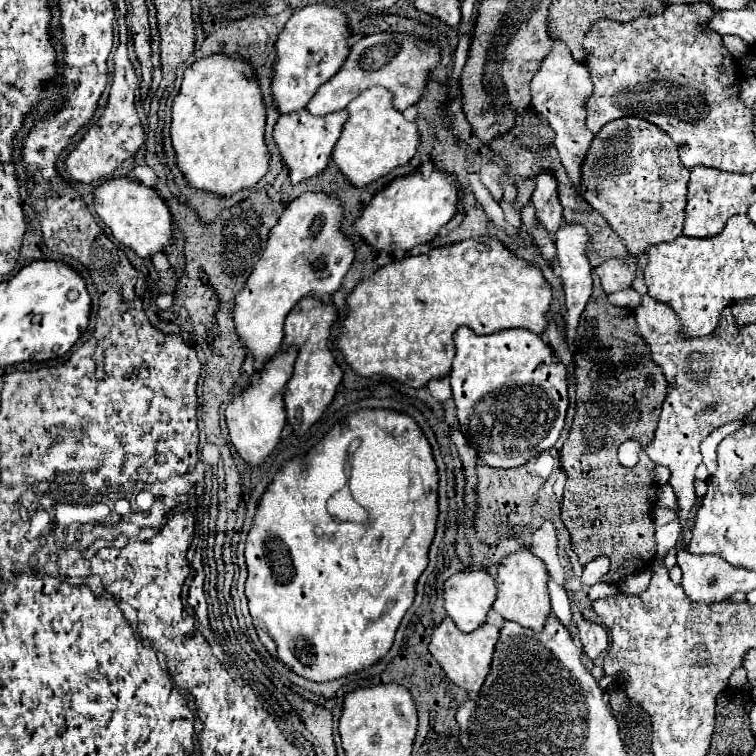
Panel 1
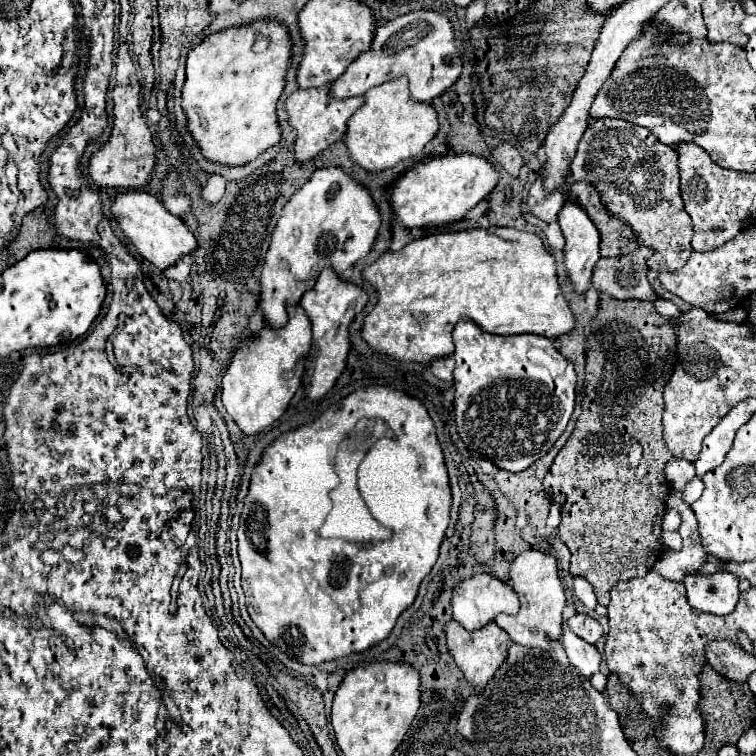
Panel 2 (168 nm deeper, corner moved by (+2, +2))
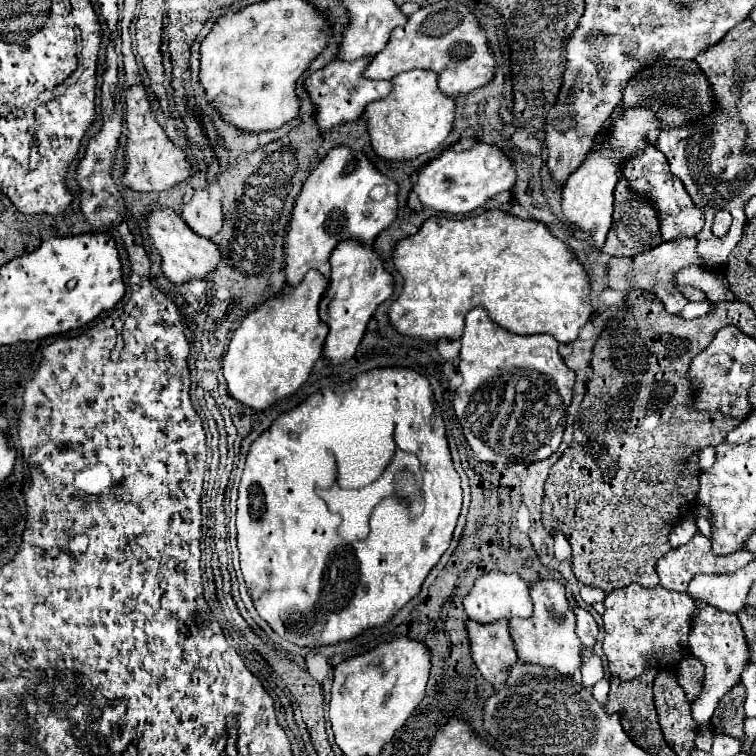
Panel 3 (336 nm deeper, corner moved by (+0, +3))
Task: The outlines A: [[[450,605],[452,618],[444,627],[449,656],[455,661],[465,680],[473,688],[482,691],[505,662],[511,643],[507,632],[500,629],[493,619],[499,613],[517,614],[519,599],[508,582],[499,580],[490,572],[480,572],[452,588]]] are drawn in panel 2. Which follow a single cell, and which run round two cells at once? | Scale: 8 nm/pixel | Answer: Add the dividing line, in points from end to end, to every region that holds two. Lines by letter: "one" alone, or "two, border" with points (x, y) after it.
A: two, border (451, 618), (467, 630), (474, 630), (492, 620)

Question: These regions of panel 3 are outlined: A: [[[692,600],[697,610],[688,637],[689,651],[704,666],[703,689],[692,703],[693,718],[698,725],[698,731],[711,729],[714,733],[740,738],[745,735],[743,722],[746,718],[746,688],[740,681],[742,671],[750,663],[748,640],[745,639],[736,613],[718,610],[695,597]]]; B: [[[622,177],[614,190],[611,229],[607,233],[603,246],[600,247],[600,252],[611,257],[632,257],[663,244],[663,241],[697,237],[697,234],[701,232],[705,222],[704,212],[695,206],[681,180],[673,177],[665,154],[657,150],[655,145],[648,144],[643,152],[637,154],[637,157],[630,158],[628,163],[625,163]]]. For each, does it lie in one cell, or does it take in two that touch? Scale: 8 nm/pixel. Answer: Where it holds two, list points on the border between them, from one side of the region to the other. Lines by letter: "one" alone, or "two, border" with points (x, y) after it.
A: two, border (739, 684), (734, 685), (717, 703), (710, 720), (711, 729)
B: two, border (623, 178), (632, 189), (643, 194), (653, 204), (657, 211), (659, 231), (664, 240)

